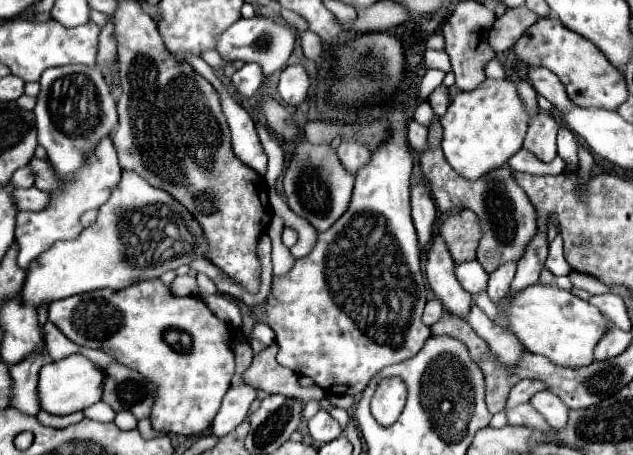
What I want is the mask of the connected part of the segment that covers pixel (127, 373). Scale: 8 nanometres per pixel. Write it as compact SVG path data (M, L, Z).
M113 363L105 369L105 373L107 381L103 389L103 401L111 405L113 411L131 409L133 415L137 415L137 419L149 417L157 397L157 385L147 381L145 391L145 377L121 363Z

